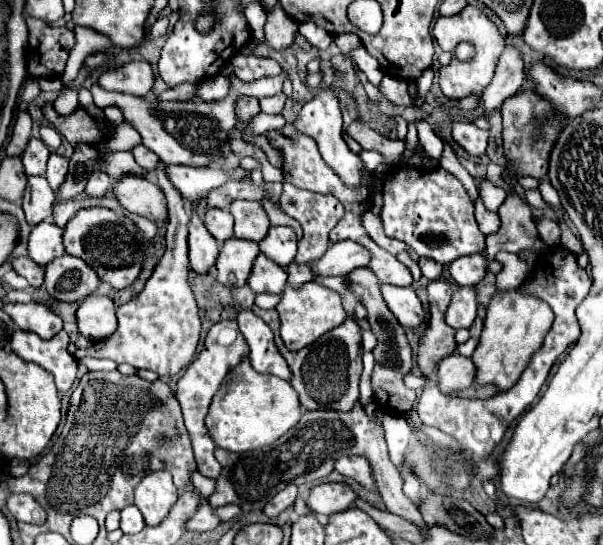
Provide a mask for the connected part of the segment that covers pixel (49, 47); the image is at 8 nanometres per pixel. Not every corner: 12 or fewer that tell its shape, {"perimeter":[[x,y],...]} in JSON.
{"perimeter":[[27,17],[33,77],[63,73],[75,35]]}

